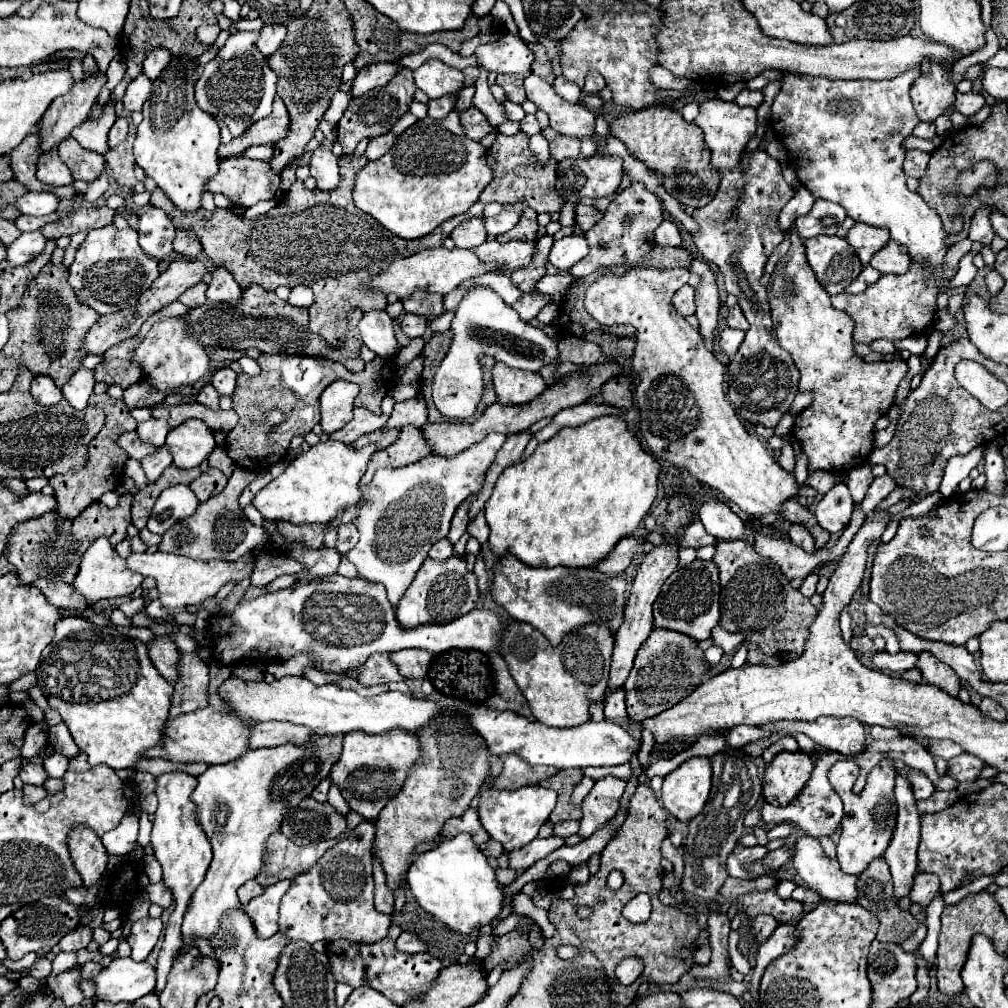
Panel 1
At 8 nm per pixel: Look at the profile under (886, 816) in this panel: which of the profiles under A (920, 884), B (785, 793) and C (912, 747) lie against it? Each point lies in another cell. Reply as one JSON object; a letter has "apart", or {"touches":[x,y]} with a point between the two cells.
{"A":"apart","B":"apart","C":{"touches":[868,774]}}

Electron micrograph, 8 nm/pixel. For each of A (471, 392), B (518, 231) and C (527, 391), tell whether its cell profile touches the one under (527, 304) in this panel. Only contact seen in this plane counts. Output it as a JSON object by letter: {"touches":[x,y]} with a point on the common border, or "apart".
{"A":{"touches":[518,315]},"B":"apart","C":"apart"}

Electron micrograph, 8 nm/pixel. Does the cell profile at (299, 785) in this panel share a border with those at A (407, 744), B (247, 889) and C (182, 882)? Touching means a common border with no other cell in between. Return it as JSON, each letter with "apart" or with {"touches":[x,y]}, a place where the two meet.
{"A":{"touches":[338,756]},"B":{"touches":[239,888]},"C":{"touches":[208,841]}}

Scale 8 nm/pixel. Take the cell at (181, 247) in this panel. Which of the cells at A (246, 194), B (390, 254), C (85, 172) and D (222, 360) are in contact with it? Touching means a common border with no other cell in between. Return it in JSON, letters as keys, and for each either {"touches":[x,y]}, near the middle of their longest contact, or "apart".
{"A":"apart","B":{"touches":[195,234]},"C":"apart","D":"apart"}

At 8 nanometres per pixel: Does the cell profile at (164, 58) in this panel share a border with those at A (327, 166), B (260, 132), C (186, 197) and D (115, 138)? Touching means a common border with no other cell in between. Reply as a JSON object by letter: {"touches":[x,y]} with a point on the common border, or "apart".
{"A":"apart","B":"apart","C":{"touches":[163,71]},"D":"apart"}

